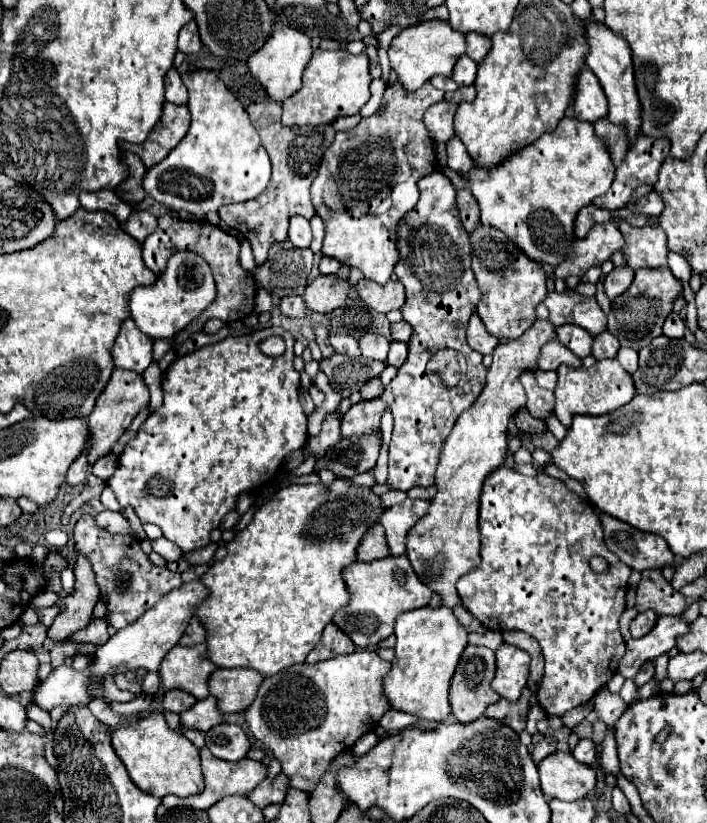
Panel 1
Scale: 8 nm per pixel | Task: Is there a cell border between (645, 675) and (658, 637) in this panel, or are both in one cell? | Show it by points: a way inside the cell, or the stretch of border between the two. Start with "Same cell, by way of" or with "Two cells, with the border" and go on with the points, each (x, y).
Two cells, with the border (633, 679), (637, 675), (637, 672), (639, 672), (639, 670), (646, 664), (646, 662), (653, 661)

